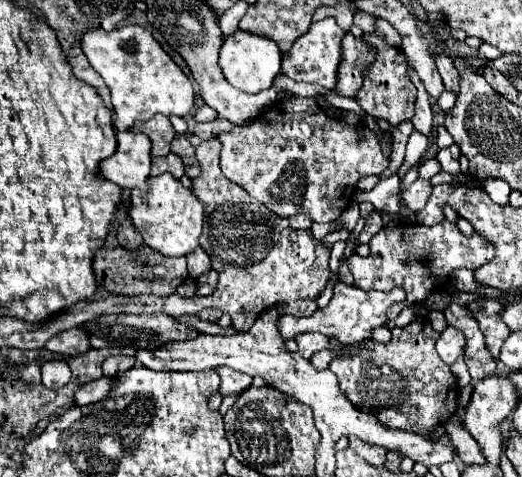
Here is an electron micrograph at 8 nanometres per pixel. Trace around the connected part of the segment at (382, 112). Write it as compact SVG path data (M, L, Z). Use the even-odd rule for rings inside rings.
M377 33L363 35L363 37L367 39L367 43L373 43L379 53L377 53L373 65L369 67L369 71L365 73L363 87L355 99L369 115L387 119L391 125L397 127L401 121L409 121L415 115L415 99L417 99L417 89L413 87L411 79L407 77L405 55L403 55L403 51L399 51L399 47L387 45Z

